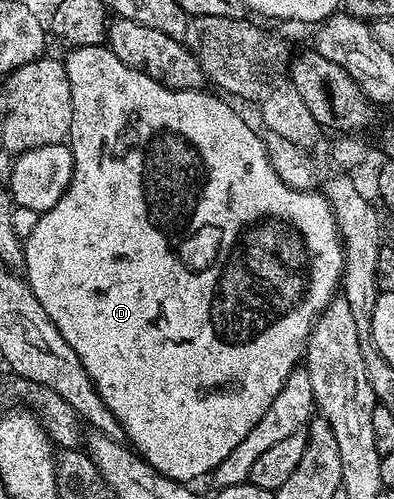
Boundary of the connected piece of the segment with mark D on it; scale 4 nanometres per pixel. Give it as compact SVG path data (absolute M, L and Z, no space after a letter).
M105 44L80 45L67 53L70 54L64 57L64 64L72 91L68 144L74 156L74 174L56 207L41 214L36 227L32 227L32 235L24 238L24 277L68 347L80 355L80 363L84 363L84 371L88 371L100 399L122 424L123 434L137 454L168 479L194 483L205 473L213 474L215 467L232 455L240 439L264 419L264 411L272 407L272 399L280 395L280 387L284 387L290 372L299 368L314 324L340 289L342 265L346 261L342 235L321 192L288 187L272 171L259 130L254 130L229 105L229 100L202 89L167 89L138 69L120 63L113 49Z

